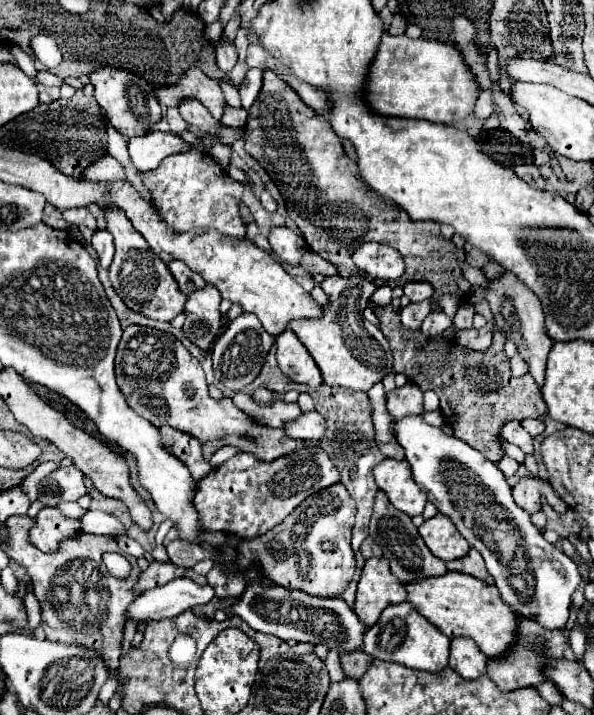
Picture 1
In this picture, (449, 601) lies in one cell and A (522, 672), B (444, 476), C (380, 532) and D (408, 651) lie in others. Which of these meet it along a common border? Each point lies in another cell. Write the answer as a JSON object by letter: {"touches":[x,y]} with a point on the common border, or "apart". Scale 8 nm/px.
{"A":{"touches":[512,645]},"B":{"touches":[503,602]},"C":{"touches":[426,577]},"D":{"touches":[428,619]}}

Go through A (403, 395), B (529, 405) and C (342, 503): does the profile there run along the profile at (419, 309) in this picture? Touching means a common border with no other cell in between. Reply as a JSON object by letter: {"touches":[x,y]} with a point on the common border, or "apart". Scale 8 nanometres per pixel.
{"A":"apart","B":{"touches":[403,324]},"C":"apart"}

